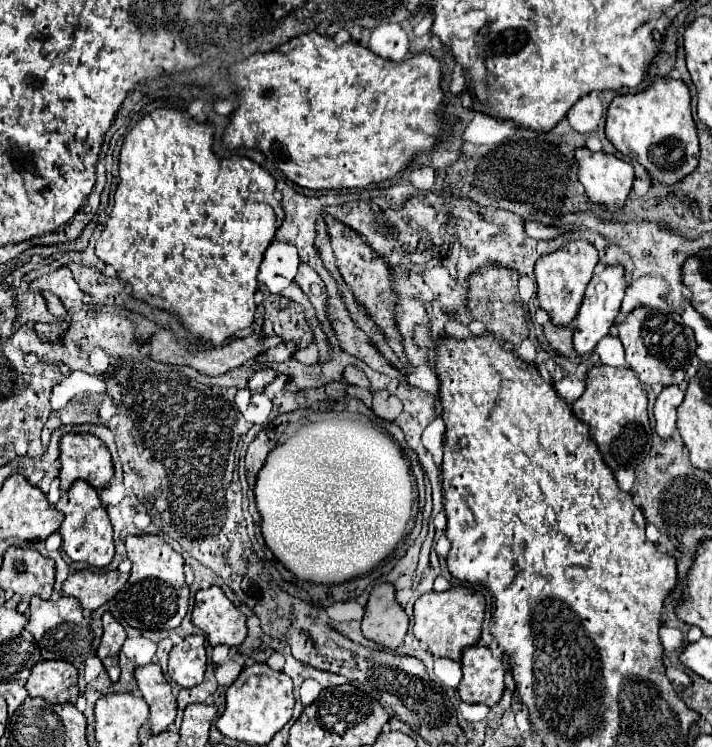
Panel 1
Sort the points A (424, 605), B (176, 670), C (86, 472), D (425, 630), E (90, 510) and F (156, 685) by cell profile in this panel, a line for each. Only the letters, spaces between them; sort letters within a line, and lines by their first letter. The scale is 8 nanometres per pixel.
A D
B
C
E
F

